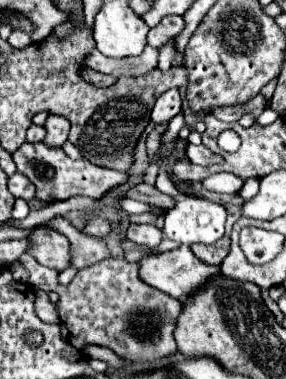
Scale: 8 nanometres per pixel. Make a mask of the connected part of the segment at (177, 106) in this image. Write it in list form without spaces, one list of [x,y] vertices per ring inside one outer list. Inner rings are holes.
[[[171,88],[167,92],[163,92],[155,106],[153,106],[153,112],[151,112],[151,120],[155,124],[165,124],[169,122],[177,112],[181,110],[181,94],[177,88]]]

